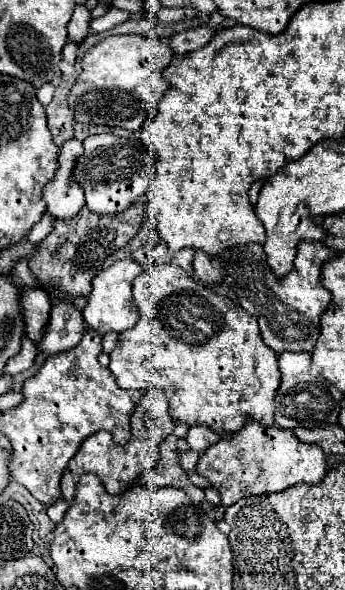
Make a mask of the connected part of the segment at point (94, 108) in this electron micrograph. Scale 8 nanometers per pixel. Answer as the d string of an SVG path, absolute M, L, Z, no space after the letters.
M112 35L98 41L82 59L82 73L68 93L68 107L76 123L110 125L140 131L144 121L158 109L158 101L168 89L162 69L174 59L172 49L158 37Z

